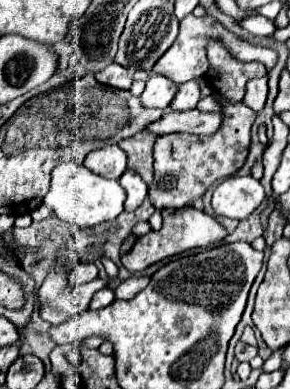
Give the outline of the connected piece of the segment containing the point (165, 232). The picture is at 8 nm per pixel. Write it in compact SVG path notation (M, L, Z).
M186 207L186 209L176 211L176 213L170 213L168 209L164 209L162 217L164 217L164 225L162 225L160 231L150 231L148 235L138 237L134 247L126 255L122 255L122 265L130 273L140 273L150 265L154 265L154 263L158 263L158 261L162 261L166 257L172 257L176 253L188 251L188 249L214 247L228 235L226 229L214 217L210 217L204 211L198 211L194 207Z

